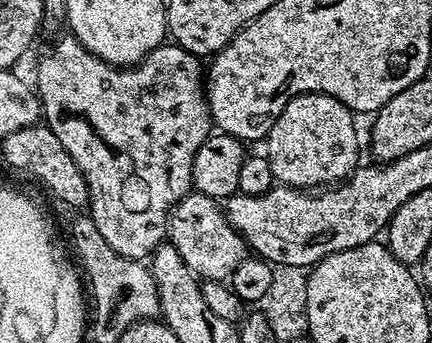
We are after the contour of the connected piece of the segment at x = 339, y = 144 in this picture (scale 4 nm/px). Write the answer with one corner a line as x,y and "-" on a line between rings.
302,93
292,97
274,123
265,140
265,157
268,158
273,180
296,189
316,189
347,180
359,166
360,143
354,123
355,116
340,100
325,93

